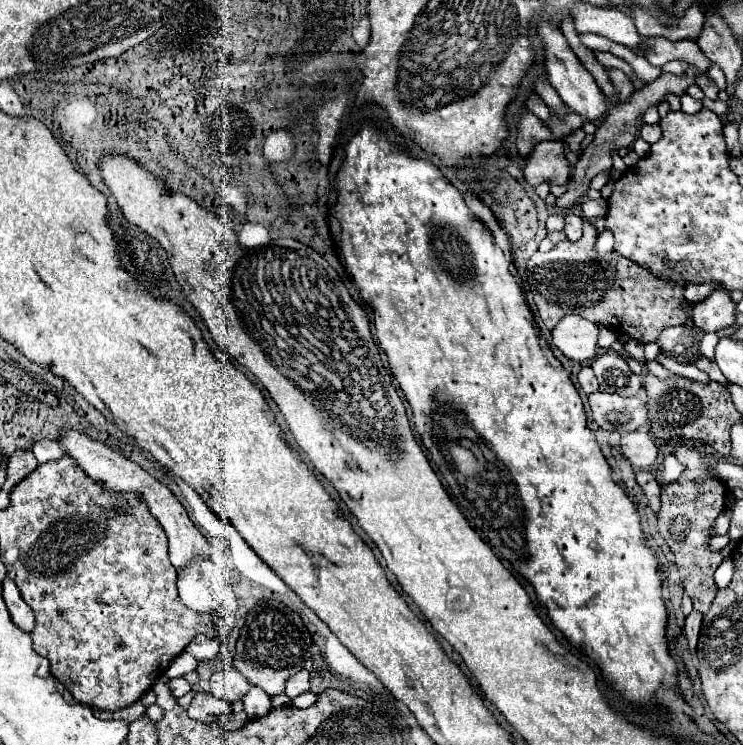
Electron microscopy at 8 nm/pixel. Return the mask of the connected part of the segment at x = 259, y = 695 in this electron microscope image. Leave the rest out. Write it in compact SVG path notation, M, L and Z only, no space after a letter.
M252 686L252 688L248 690L248 694L242 698L242 702L244 702L244 712L248 714L250 720L268 714L268 710L272 708L270 696L268 696L264 690L256 688L256 686Z

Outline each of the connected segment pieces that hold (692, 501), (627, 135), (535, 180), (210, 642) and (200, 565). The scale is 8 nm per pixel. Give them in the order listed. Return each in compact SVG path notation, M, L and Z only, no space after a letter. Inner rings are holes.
M672 446L670 454L680 464L684 464L684 472L676 482L662 488L662 496L660 496L662 508L658 512L658 528L660 528L660 534L664 536L664 540L668 542L670 550L676 552L678 560L682 560L682 566L678 566L678 572L682 578L684 594L688 594L692 598L694 610L698 610L700 614L706 614L718 592L712 574L722 562L720 552L708 550L708 540L710 540L710 528L712 528L716 516L724 510L726 488L722 482L718 482L716 478L712 478L708 474L706 464L702 462L702 458L696 450L692 450L688 446Z
M688 66L688 70L684 74L662 74L658 80L654 82L648 82L644 84L644 88L636 90L632 94L630 100L614 106L612 110L608 110L608 114L602 118L596 134L594 134L594 140L588 148L582 150L580 154L580 160L576 162L576 172L572 176L572 182L568 182L568 190L566 194L562 194L558 200L556 200L556 206L562 206L562 208L568 208L568 206L574 206L580 198L580 194L584 194L588 190L588 184L590 180L602 171L610 170L612 168L612 151L620 148L628 148L632 146L636 134L638 134L638 128L642 124L642 116L644 112L650 108L650 106L658 106L660 102L666 102L668 94L676 94L676 96L682 96L686 92L688 86L694 84L696 76L700 76L700 70L696 70L694 66Z
M554 140L538 142L528 158L522 160L524 166L524 178L528 186L536 188L542 182L552 184L566 184L570 170L568 160L564 158L564 144Z
M196 636L190 644L188 644L188 654L192 654L196 660L212 660L218 654L218 642L214 638L208 636Z
M192 558L190 566L176 570L180 600L194 612L210 612L232 616L238 610L238 600L226 574L210 558Z

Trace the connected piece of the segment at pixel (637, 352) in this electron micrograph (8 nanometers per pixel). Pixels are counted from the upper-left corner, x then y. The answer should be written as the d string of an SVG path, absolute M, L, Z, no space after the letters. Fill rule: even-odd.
M630 339L624 343L624 350L628 356L637 359L640 362L645 361L643 345L640 344L640 342Z

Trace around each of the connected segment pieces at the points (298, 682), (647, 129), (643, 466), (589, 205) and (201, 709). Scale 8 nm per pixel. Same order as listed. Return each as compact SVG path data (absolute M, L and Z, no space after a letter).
M300 670L298 674L290 676L288 682L286 682L286 694L290 698L296 698L296 696L308 692L308 690L310 690L310 684L308 684L308 672L306 670Z
M644 124L642 128L640 128L640 136L648 142L648 144L654 144L654 142L658 142L660 140L660 136L662 136L662 128L660 128L660 124Z
M644 430L626 434L620 442L620 448L622 448L622 454L630 460L630 464L634 464L634 468L638 470L650 470L654 468L654 464L658 464L660 450L650 438L650 434Z
M600 198L600 200L588 200L580 206L582 210L582 218L584 220L594 220L596 216L604 216L606 214L606 200Z
M200 692L200 694L194 696L194 700L190 702L190 706L188 706L186 712L188 712L188 716L192 720L198 720L198 722L216 722L220 716L224 716L224 714L230 712L230 704L226 704L224 700L214 698L208 692Z

